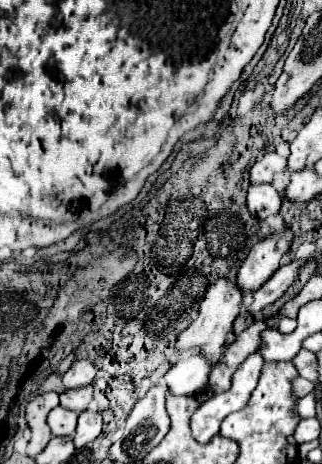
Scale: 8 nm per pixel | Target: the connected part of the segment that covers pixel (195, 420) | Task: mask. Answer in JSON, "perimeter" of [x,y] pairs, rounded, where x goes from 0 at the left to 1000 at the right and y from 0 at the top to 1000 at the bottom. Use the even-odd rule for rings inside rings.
{"perimeter":[[[795,756],[739,791],[720,817],[720,834],[702,847],[665,851],[652,864],[640,864],[627,877],[602,886],[602,894],[590,899],[590,925],[596,942],[615,955],[652,955],[652,946],[683,933],[689,903],[764,877],[801,825],[807,795],[814,795],[814,769]]]}

